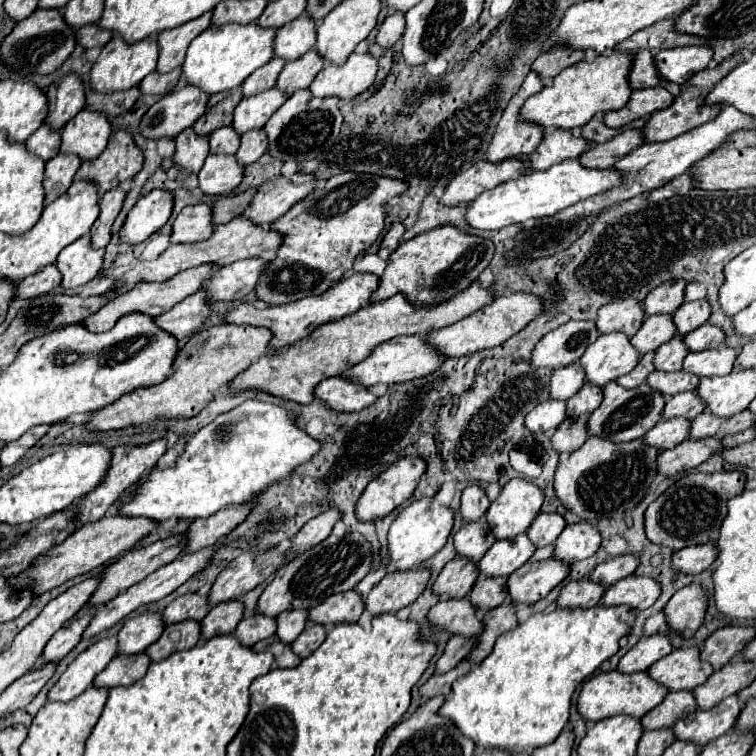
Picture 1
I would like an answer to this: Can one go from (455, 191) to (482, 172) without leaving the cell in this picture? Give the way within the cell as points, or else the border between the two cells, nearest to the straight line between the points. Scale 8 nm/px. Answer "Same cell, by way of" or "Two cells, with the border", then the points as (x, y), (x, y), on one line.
Same cell, by way of (474, 178)

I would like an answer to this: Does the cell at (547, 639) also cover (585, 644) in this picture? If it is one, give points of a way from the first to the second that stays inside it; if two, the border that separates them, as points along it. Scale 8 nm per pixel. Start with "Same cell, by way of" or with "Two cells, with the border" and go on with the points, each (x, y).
Same cell, by way of (567, 641)

